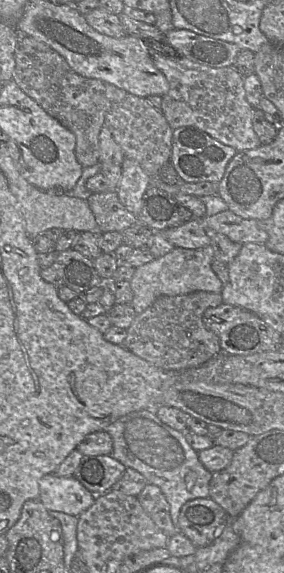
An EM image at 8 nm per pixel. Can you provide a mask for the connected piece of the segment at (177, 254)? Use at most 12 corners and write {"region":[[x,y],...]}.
{"region":[[175,247],[136,268],[136,314],[161,296],[221,293],[212,248]]}

